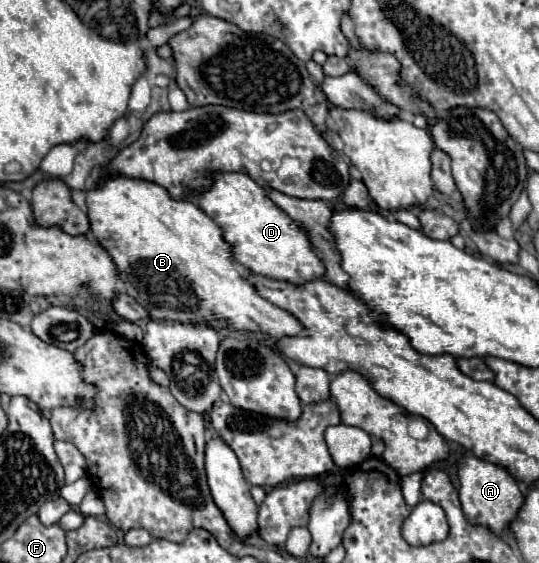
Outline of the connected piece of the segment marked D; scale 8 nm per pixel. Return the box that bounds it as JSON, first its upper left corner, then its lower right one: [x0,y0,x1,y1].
[199,173,325,285]

